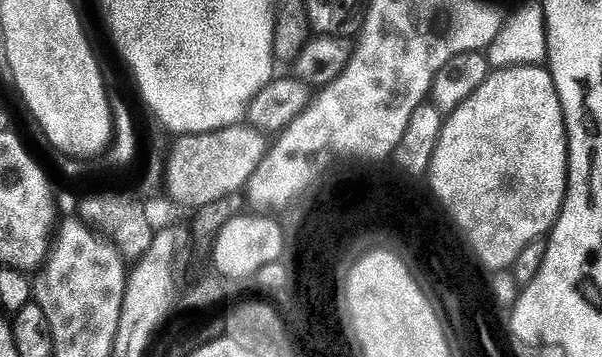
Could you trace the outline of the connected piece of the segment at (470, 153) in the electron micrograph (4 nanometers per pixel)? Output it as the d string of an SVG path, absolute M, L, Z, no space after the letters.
M544 65L509 67L506 70L492 71L485 83L469 99L459 104L453 114L444 119L438 142L441 146L440 150L437 150L436 167L433 170L436 189L449 200L449 206L453 206L457 214L461 214L461 222L465 222L465 226L473 230L473 238L477 238L477 246L481 246L485 262L493 262L493 266L514 264L528 245L552 231L565 203L565 190L569 187L569 134L565 130L565 113L561 107L559 92Z

